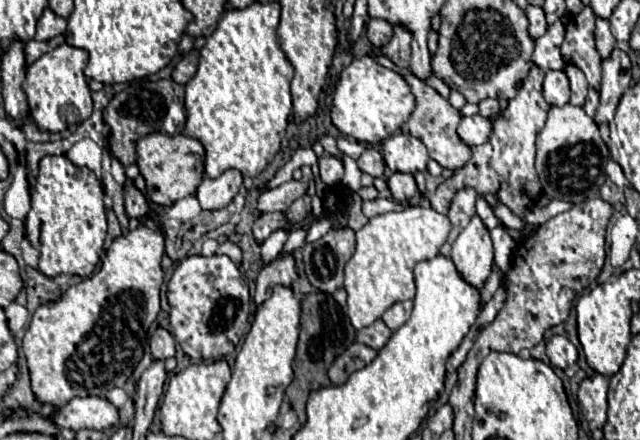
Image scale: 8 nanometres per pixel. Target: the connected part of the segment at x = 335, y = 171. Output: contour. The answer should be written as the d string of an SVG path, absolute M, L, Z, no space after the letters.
M326 154L320 158L320 178L326 186L332 186L332 184L338 184L344 176L344 166L340 160L336 160L334 156Z

